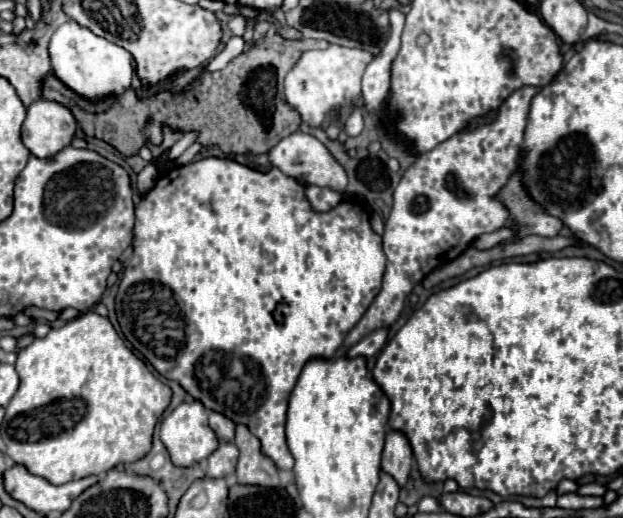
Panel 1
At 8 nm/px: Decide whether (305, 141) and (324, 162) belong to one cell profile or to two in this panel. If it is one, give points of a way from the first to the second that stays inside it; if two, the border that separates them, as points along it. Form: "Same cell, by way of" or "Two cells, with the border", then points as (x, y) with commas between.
Same cell, by way of (312, 150)

